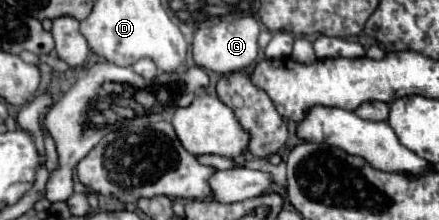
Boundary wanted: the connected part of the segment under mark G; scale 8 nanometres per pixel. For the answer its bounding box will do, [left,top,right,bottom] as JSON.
[193,16,261,74]

